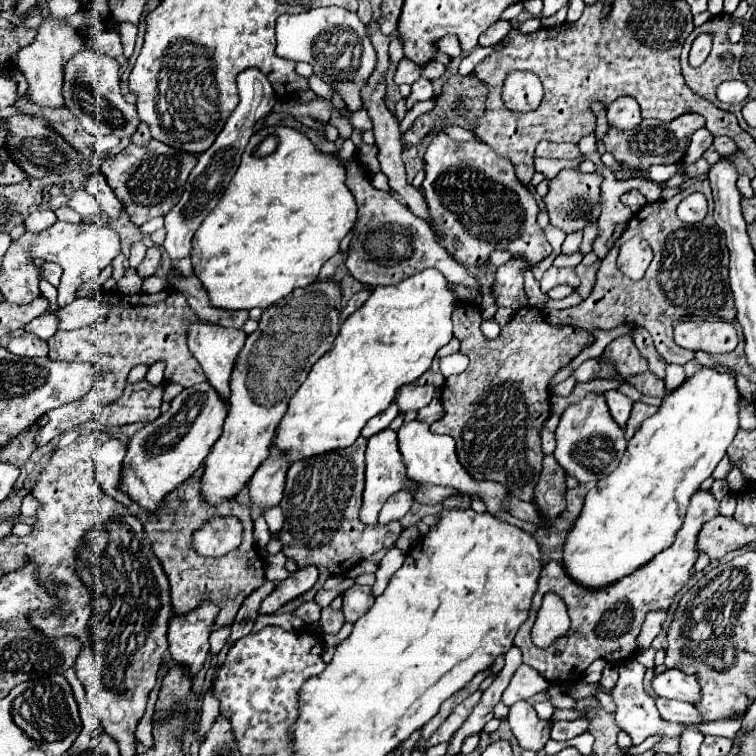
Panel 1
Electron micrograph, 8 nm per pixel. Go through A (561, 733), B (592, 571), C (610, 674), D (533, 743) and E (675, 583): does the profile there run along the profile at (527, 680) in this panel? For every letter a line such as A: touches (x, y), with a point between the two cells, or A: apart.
A: apart
B: apart
C: apart
D: touches (518, 701)
E: touches (537, 671)

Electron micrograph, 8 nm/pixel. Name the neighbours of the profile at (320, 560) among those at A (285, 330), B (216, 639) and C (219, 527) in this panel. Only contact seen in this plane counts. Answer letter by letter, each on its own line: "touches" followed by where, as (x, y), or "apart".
A: touches (284, 485)
B: apart
C: apart

